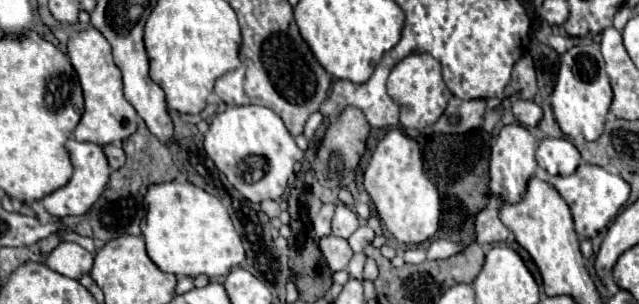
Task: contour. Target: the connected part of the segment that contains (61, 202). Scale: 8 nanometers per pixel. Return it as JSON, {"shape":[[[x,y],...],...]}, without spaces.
{"shape":[[[70,138],[66,142],[66,150],[70,154],[70,160],[72,160],[72,166],[74,166],[74,176],[70,178],[70,182],[66,186],[62,186],[60,190],[44,196],[40,200],[40,204],[54,216],[58,218],[64,218],[64,216],[78,216],[78,214],[84,214],[88,212],[88,208],[100,198],[102,190],[106,188],[108,184],[108,176],[112,172],[102,148],[98,144],[92,144],[92,142],[78,142],[74,138]]]}

